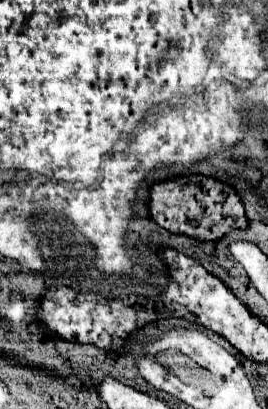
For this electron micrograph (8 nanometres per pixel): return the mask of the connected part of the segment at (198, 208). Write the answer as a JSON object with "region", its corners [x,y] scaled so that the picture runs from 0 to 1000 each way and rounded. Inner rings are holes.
{"region":[[[757,428],[660,433],[608,447],[578,447],[563,462],[556,516],[571,540],[593,545],[608,560],[638,570],[683,570],[743,589],[817,589],[862,560],[922,555],[914,506],[892,472],[832,443]]]}

